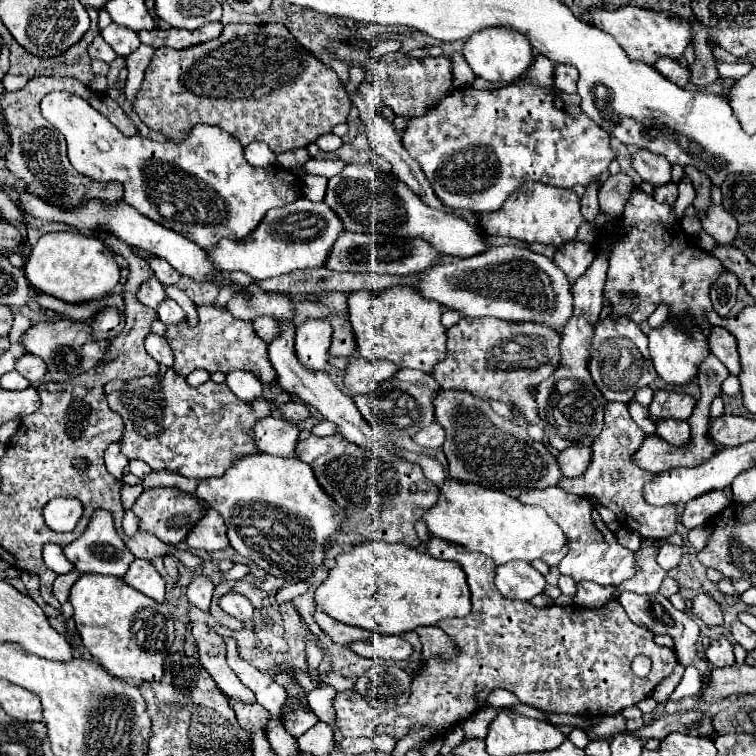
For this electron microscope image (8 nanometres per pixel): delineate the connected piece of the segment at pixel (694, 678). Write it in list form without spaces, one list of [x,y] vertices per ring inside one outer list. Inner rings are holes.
[[[687,666],[685,674],[683,674],[683,680],[681,680],[679,686],[673,690],[673,694],[669,696],[669,700],[677,702],[677,700],[683,700],[683,698],[695,696],[699,690],[701,690],[701,678],[699,678],[699,672],[697,672],[695,668]]]

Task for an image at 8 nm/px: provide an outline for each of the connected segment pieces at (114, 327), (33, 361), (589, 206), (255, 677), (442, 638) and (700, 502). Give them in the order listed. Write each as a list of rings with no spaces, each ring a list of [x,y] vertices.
[[[103,308],[91,320],[95,340],[111,340],[117,334],[121,334],[123,326],[125,326],[125,316],[117,312],[117,308]]]
[[[23,354],[23,356],[17,360],[15,370],[17,370],[21,376],[25,376],[31,384],[41,382],[43,376],[45,376],[45,372],[47,372],[45,362],[39,360],[39,358],[33,356],[33,354]]]
[[[597,180],[587,186],[585,196],[581,198],[581,214],[585,216],[587,222],[593,222],[599,214],[599,204],[597,204]]]
[[[227,638],[227,653],[226,662],[237,674],[237,678],[255,692],[257,696],[257,702],[267,708],[273,716],[279,716],[279,710],[281,706],[285,704],[287,700],[287,694],[285,694],[285,688],[279,686],[271,676],[259,672],[257,668],[253,668],[247,660],[239,658],[237,654],[237,640],[235,638]]]
[[[433,626],[433,628],[417,628],[415,630],[419,634],[419,640],[423,644],[423,660],[427,658],[435,658],[435,654],[447,654],[447,658],[455,656],[455,646],[451,646],[451,638],[447,638],[447,634],[443,634],[441,628]]]
[[[731,488],[713,490],[713,492],[707,492],[703,496],[697,496],[691,502],[687,502],[687,508],[683,514],[683,524],[691,530],[707,520],[713,520],[713,516],[721,514],[731,502],[733,502]]]

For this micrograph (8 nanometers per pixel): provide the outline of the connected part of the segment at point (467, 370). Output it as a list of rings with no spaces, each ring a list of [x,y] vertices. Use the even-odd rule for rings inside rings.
[[[463,316],[447,330],[447,356],[431,376],[445,390],[467,390],[481,398],[495,398],[523,410],[527,422],[537,420],[537,402],[531,388],[553,374],[559,364],[559,334],[541,324],[505,322],[491,316]]]

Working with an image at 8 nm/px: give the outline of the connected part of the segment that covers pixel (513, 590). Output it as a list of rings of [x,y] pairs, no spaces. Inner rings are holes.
[[[507,562],[495,570],[495,586],[505,598],[531,600],[545,588],[545,578],[529,562]]]

